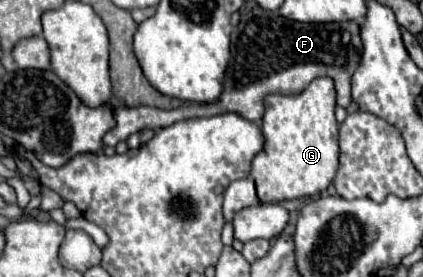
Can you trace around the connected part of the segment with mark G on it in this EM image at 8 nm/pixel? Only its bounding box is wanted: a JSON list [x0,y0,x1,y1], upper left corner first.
[251,76,339,202]

